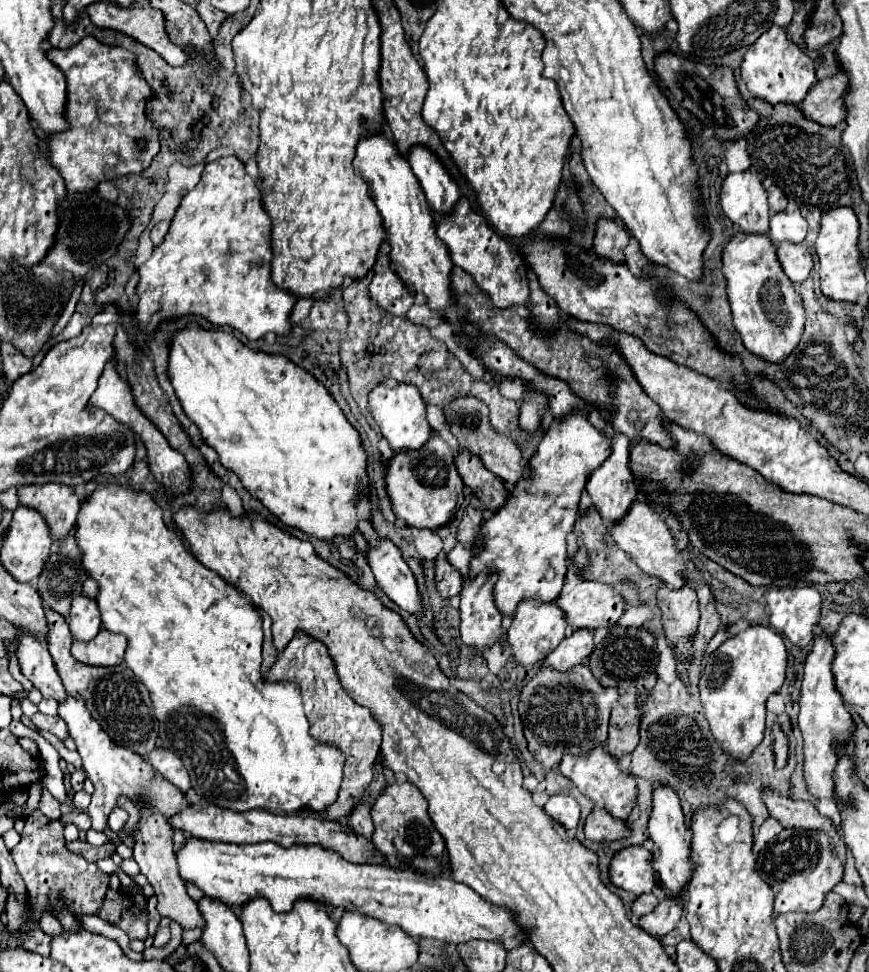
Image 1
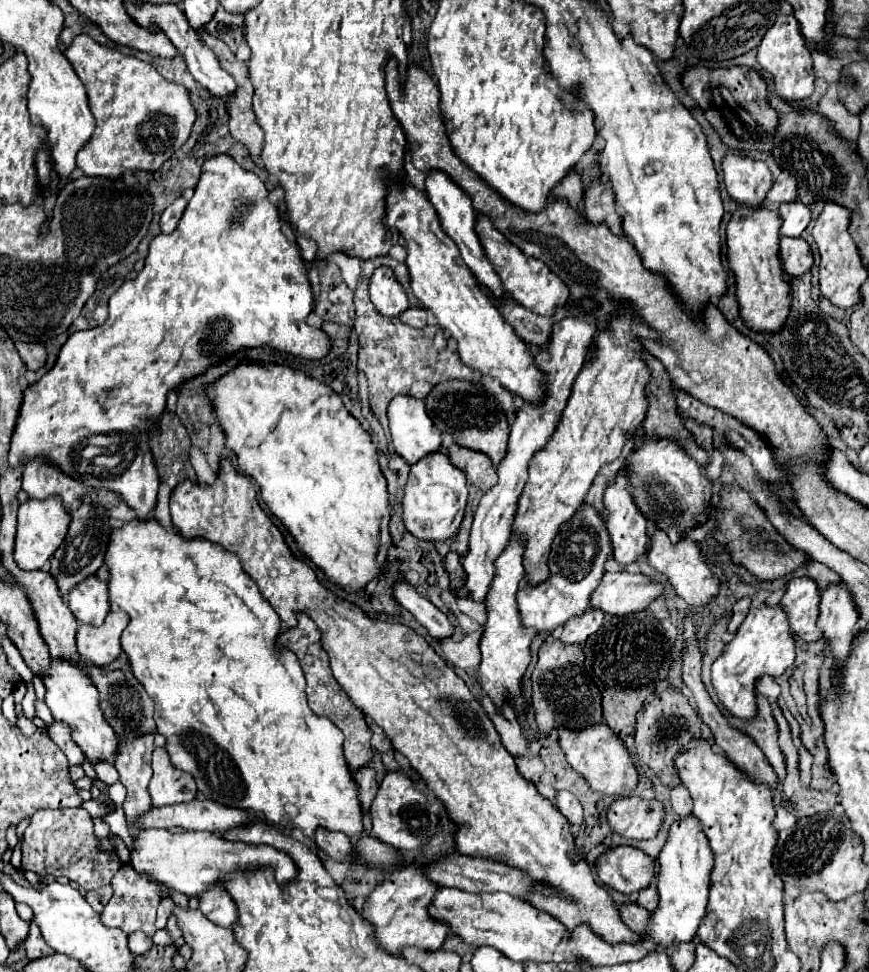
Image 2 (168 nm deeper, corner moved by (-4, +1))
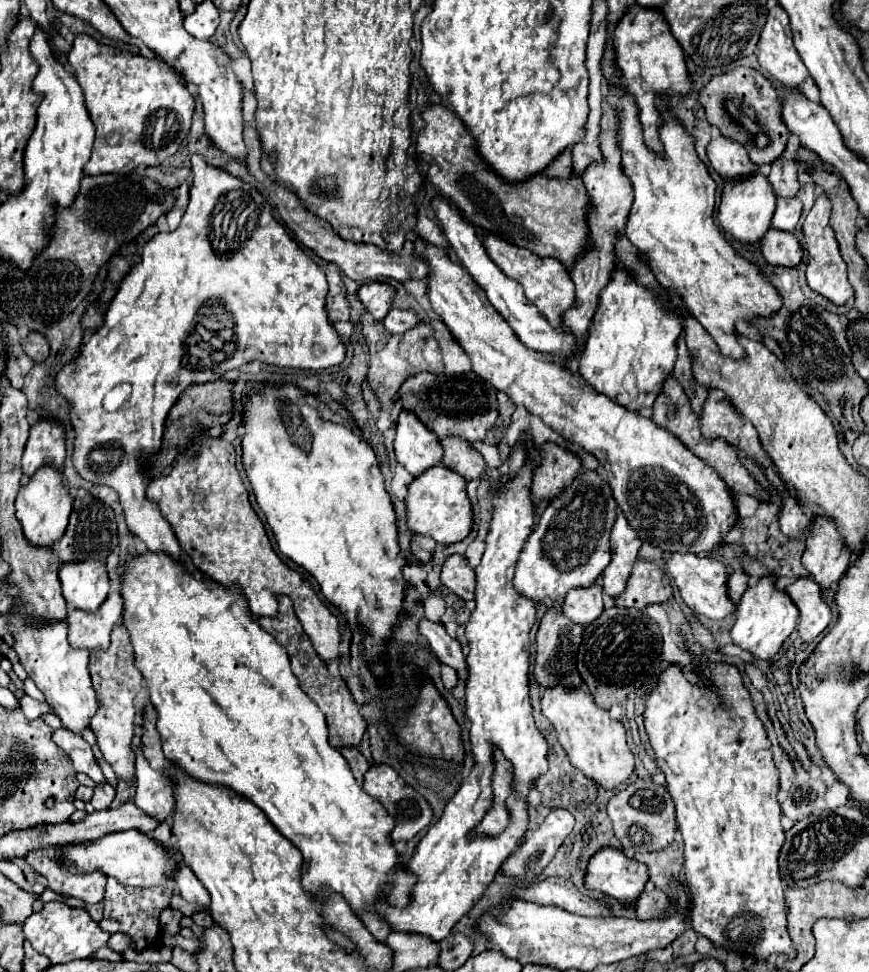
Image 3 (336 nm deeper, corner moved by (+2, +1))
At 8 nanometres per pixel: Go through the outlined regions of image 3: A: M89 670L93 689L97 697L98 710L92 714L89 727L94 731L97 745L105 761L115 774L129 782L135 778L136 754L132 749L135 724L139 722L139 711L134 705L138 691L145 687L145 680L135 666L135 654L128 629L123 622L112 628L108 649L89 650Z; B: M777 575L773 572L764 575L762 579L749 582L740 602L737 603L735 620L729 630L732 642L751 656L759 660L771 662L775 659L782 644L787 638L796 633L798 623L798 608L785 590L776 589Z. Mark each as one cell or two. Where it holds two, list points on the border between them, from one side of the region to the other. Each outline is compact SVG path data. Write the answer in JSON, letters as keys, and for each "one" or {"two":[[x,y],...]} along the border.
{"A":"one","B":"one"}

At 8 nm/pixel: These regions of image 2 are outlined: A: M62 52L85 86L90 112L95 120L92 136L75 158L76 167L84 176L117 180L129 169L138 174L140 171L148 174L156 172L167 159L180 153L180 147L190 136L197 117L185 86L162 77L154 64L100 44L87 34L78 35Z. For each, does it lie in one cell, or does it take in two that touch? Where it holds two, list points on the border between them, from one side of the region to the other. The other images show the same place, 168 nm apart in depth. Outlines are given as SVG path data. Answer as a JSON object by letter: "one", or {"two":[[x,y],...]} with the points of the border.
{"A":"one"}

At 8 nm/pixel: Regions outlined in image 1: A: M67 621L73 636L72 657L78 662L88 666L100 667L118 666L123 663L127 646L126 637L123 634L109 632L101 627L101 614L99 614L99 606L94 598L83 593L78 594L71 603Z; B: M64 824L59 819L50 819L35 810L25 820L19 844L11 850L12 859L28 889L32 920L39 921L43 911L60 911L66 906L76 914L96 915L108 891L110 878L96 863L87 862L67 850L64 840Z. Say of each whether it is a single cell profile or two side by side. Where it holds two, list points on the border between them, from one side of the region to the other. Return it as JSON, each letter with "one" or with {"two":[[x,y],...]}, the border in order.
{"A":{"two":[[101,627],[87,641],[73,639]]},"B":"one"}

